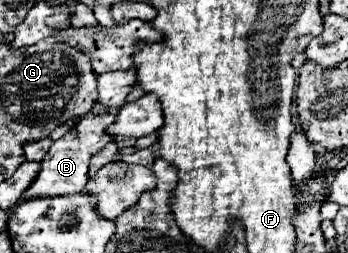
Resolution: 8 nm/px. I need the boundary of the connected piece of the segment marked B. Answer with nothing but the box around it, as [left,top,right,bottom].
[19,112,115,202]

